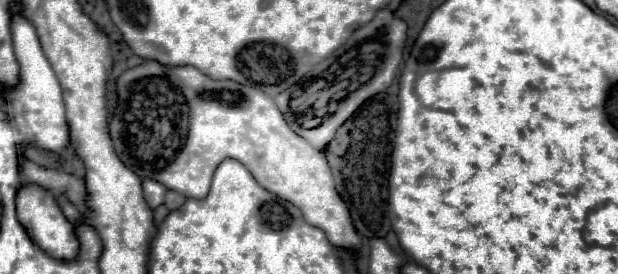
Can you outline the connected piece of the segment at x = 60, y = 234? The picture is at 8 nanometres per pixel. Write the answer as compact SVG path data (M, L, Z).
M26 184L18 190L16 208L18 208L18 220L28 230L30 238L44 252L48 252L54 258L74 258L78 254L78 240L74 236L74 226L64 218L62 210L58 208L58 204L50 192L42 190L36 184Z

